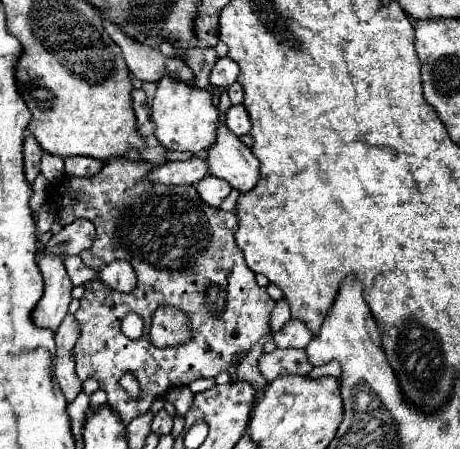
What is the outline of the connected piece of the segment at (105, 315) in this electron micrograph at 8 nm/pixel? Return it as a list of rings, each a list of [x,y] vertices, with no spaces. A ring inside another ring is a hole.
[[[122,158],[122,160],[108,160],[108,162],[102,166],[102,170],[100,170],[96,176],[92,176],[92,178],[64,176],[60,182],[50,184],[50,186],[48,186],[48,196],[46,196],[46,202],[50,202],[50,204],[56,208],[56,216],[54,216],[54,218],[60,222],[60,226],[66,226],[66,224],[70,224],[70,222],[74,222],[74,220],[80,220],[80,218],[90,220],[90,222],[96,226],[94,244],[92,244],[90,248],[86,248],[86,252],[80,252],[80,254],[78,254],[88,268],[92,268],[92,270],[98,272],[98,270],[102,270],[106,264],[110,264],[110,262],[114,262],[114,260],[126,260],[126,262],[132,264],[132,268],[134,268],[134,272],[136,272],[136,280],[138,280],[138,282],[136,282],[136,288],[134,288],[132,292],[128,292],[128,294],[116,292],[116,290],[112,290],[110,286],[106,286],[104,282],[100,282],[100,280],[86,282],[86,292],[84,292],[84,296],[82,296],[82,300],[80,300],[78,312],[74,314],[76,320],[78,320],[78,324],[80,324],[80,338],[78,338],[76,348],[74,348],[74,352],[76,352],[76,354],[74,354],[74,356],[76,356],[76,374],[78,374],[80,380],[86,380],[86,378],[98,380],[98,388],[104,390],[106,396],[108,396],[108,406],[122,418],[124,424],[128,424],[134,416],[140,416],[140,414],[148,412],[148,410],[150,410],[150,404],[152,404],[156,398],[160,398],[160,396],[162,396],[166,390],[170,390],[170,388],[188,386],[188,384],[190,384],[192,380],[196,380],[196,378],[214,378],[214,376],[218,376],[218,374],[224,372],[224,370],[230,370],[230,372],[234,374],[234,368],[232,368],[234,354],[240,352],[240,350],[250,350],[260,338],[264,338],[266,334],[270,334],[270,326],[268,326],[268,322],[270,322],[270,312],[272,312],[272,308],[276,306],[276,302],[272,302],[272,298],[266,294],[266,290],[256,284],[256,278],[254,278],[256,274],[246,266],[244,254],[242,254],[242,250],[240,250],[238,244],[236,244],[234,234],[238,232],[238,216],[236,216],[234,212],[226,212],[226,210],[210,208],[210,206],[202,204],[202,198],[198,196],[198,192],[196,192],[194,186],[166,186],[166,184],[150,184],[150,180],[146,182],[146,176],[152,172],[152,168],[154,168],[154,164],[148,164],[148,160],[142,160],[142,158],[140,158],[140,160],[126,160],[126,158]],[[158,306],[174,306],[174,308],[178,308],[180,312],[184,312],[184,314],[190,318],[192,338],[190,338],[186,344],[174,346],[174,348],[156,348],[156,346],[150,342],[150,336],[148,336],[148,332],[150,332],[150,318],[152,318],[152,314],[154,314],[154,310],[156,310]],[[128,312],[136,312],[136,314],[140,314],[142,320],[144,320],[144,334],[142,334],[142,338],[138,338],[138,340],[130,340],[130,338],[126,338],[126,336],[120,332],[120,322],[122,322],[122,318],[124,318]],[[126,372],[132,372],[132,374],[136,376],[138,384],[140,384],[140,396],[138,396],[138,398],[130,396],[130,394],[120,386],[120,378],[122,378]]]

